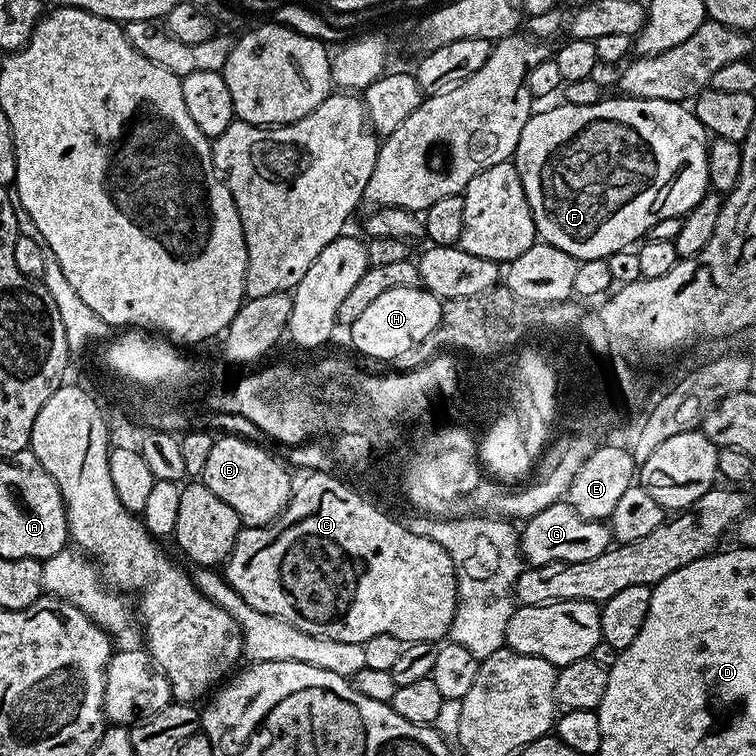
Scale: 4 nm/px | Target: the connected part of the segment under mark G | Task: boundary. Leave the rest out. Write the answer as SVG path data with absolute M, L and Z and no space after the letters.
M566 502L546 506L546 510L523 521L520 532L523 559L532 566L586 562L586 558L598 558L598 554L602 554L612 543L612 529L605 521L582 518Z

